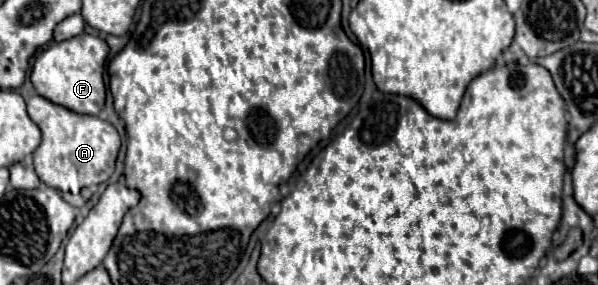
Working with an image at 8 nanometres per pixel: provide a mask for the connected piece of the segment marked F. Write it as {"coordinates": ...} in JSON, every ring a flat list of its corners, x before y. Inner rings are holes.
{"coordinates":[[85,32,63,42,53,42,51,46,43,48,37,54,31,70,31,82,43,98,59,106,65,106,77,114,97,116,105,106,103,70,105,70,107,54,109,54,107,42,101,40,99,36,85,34]]}

